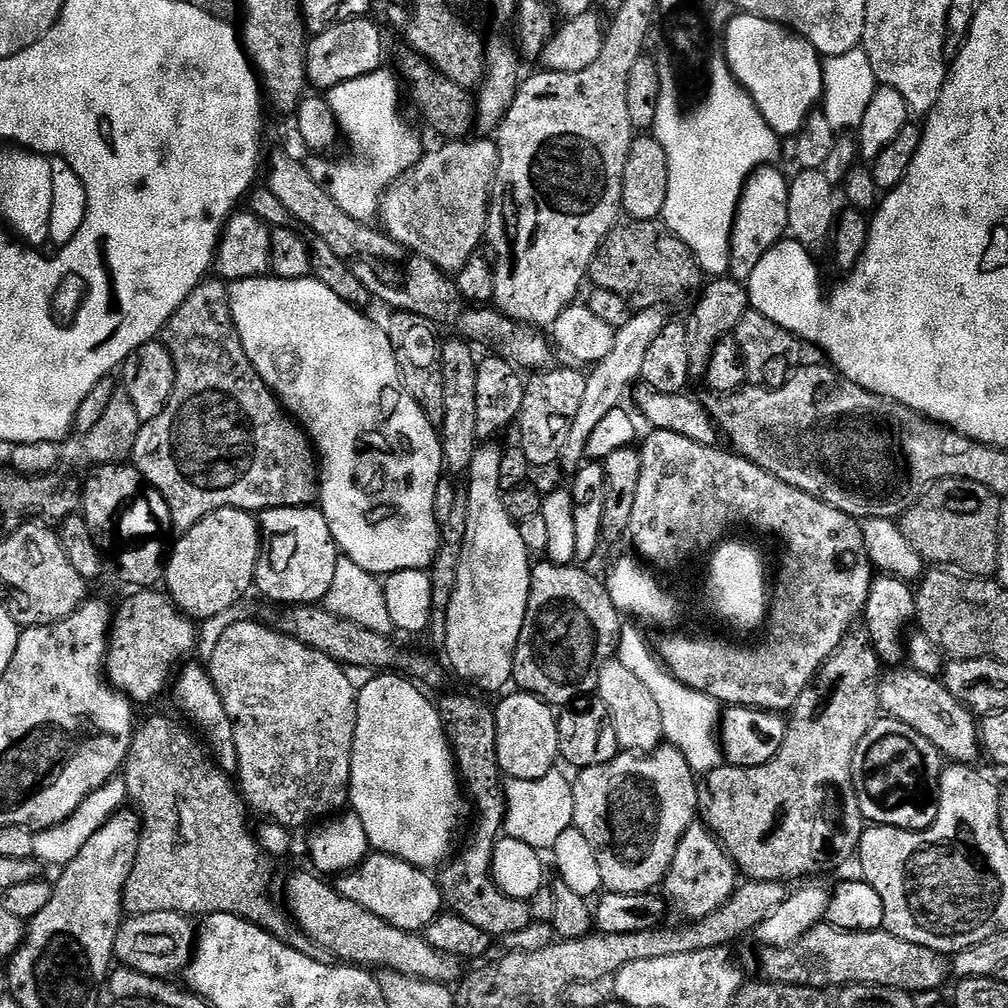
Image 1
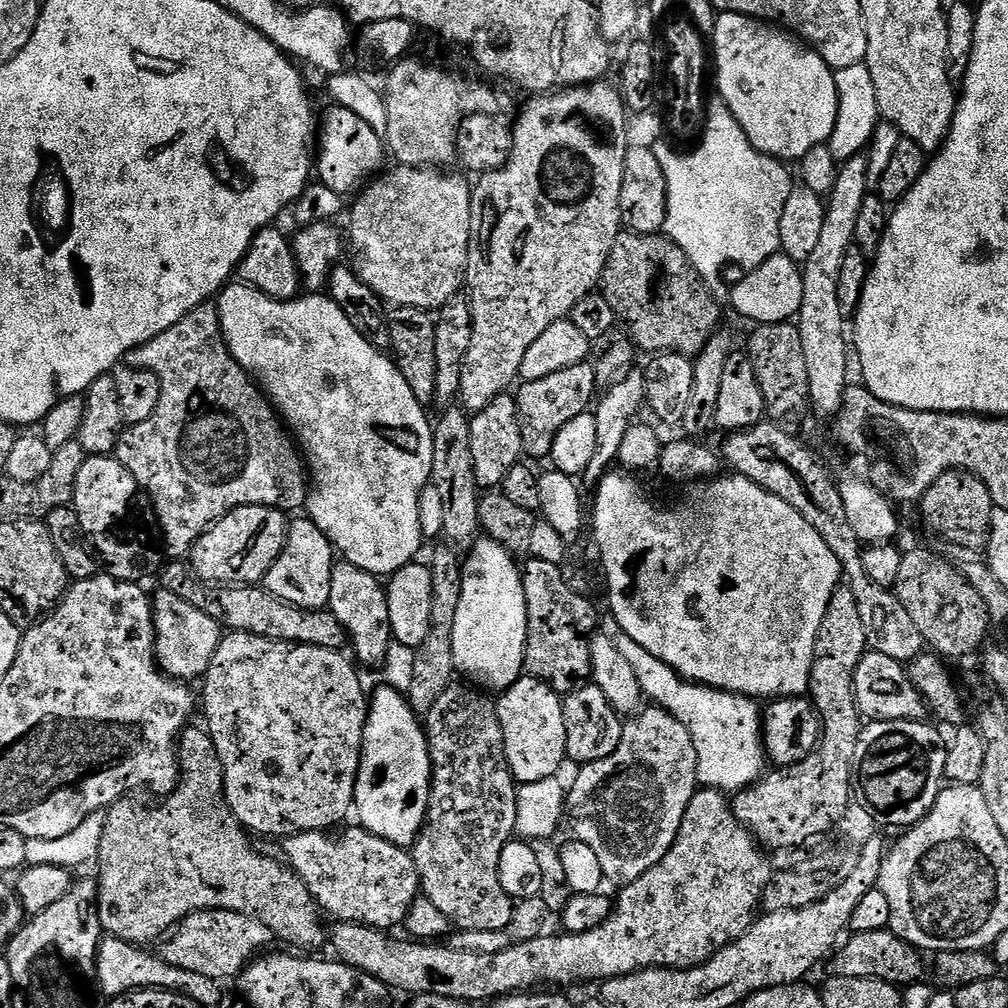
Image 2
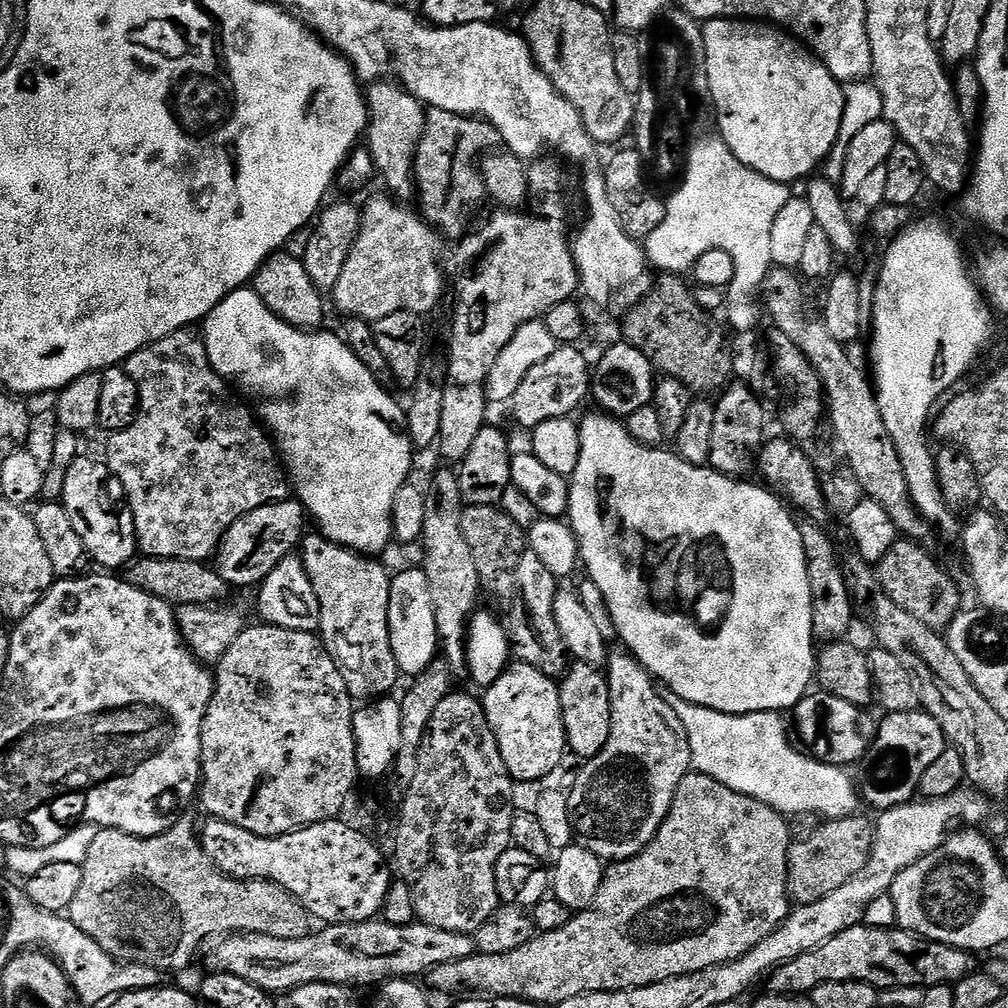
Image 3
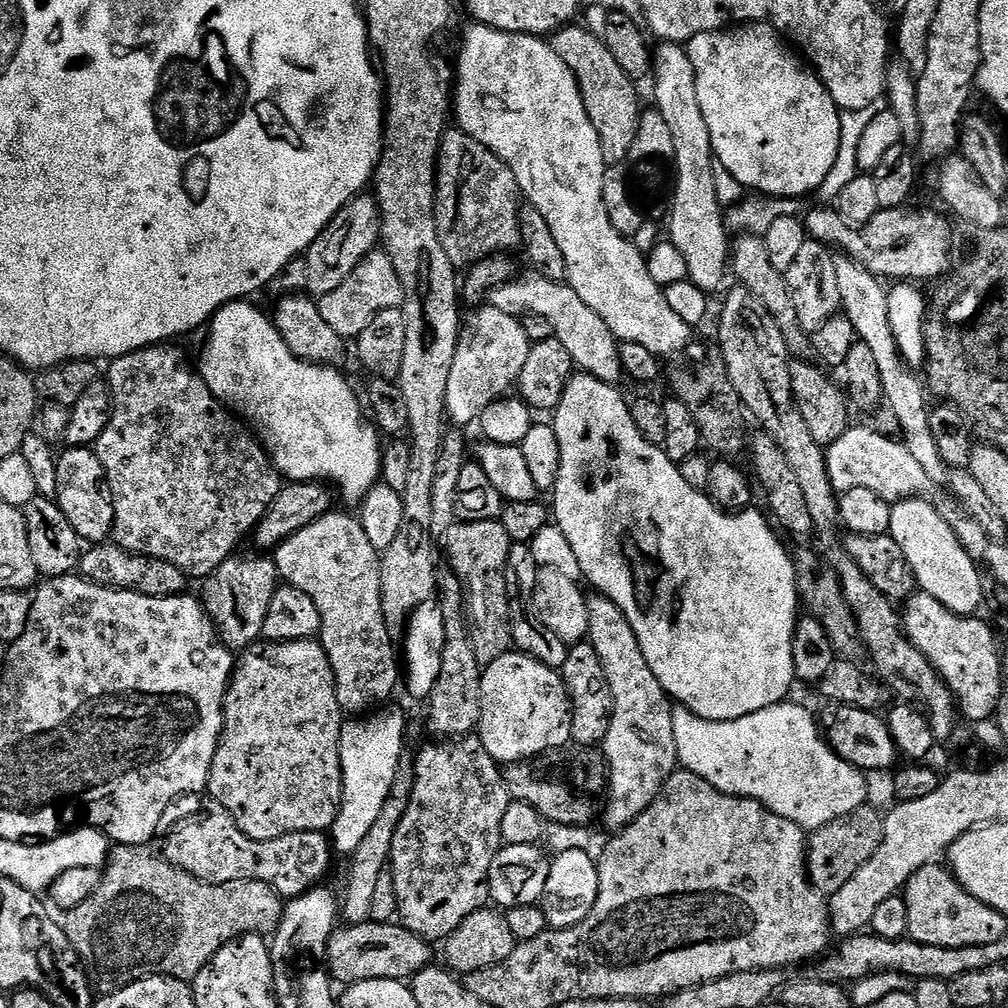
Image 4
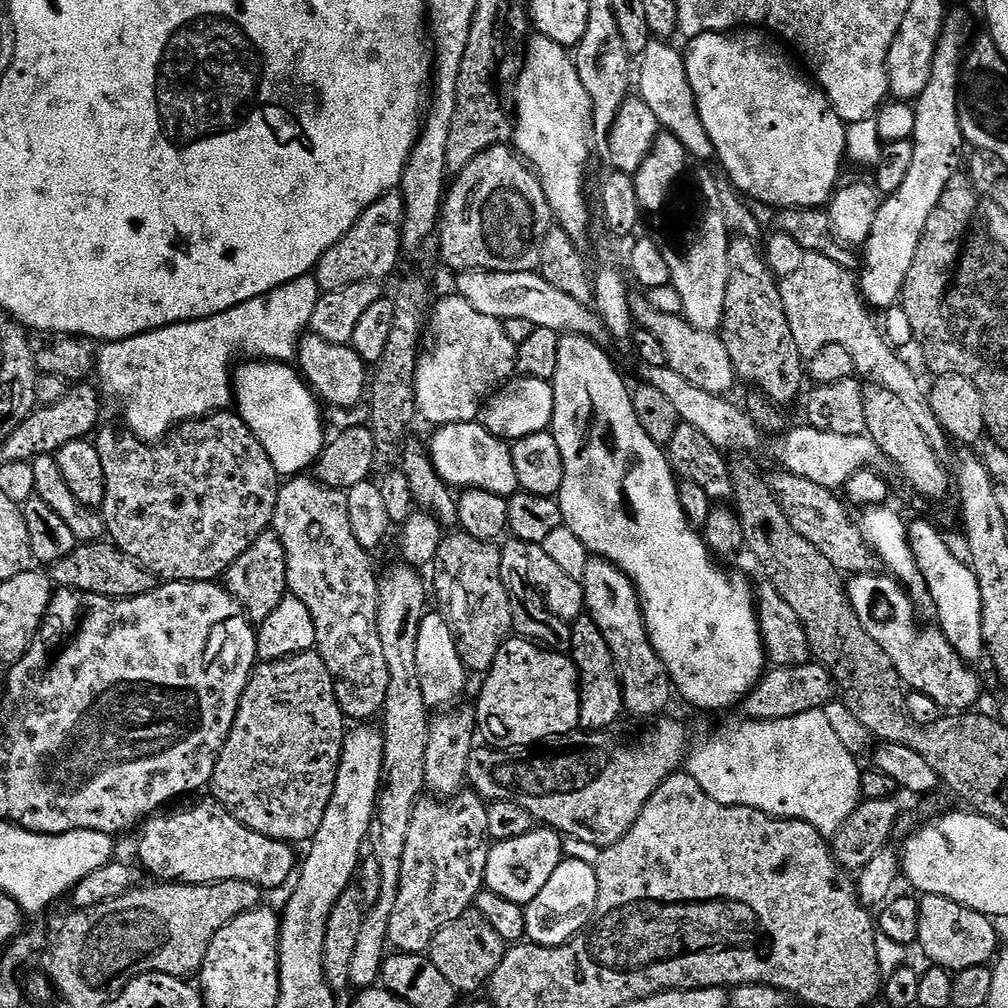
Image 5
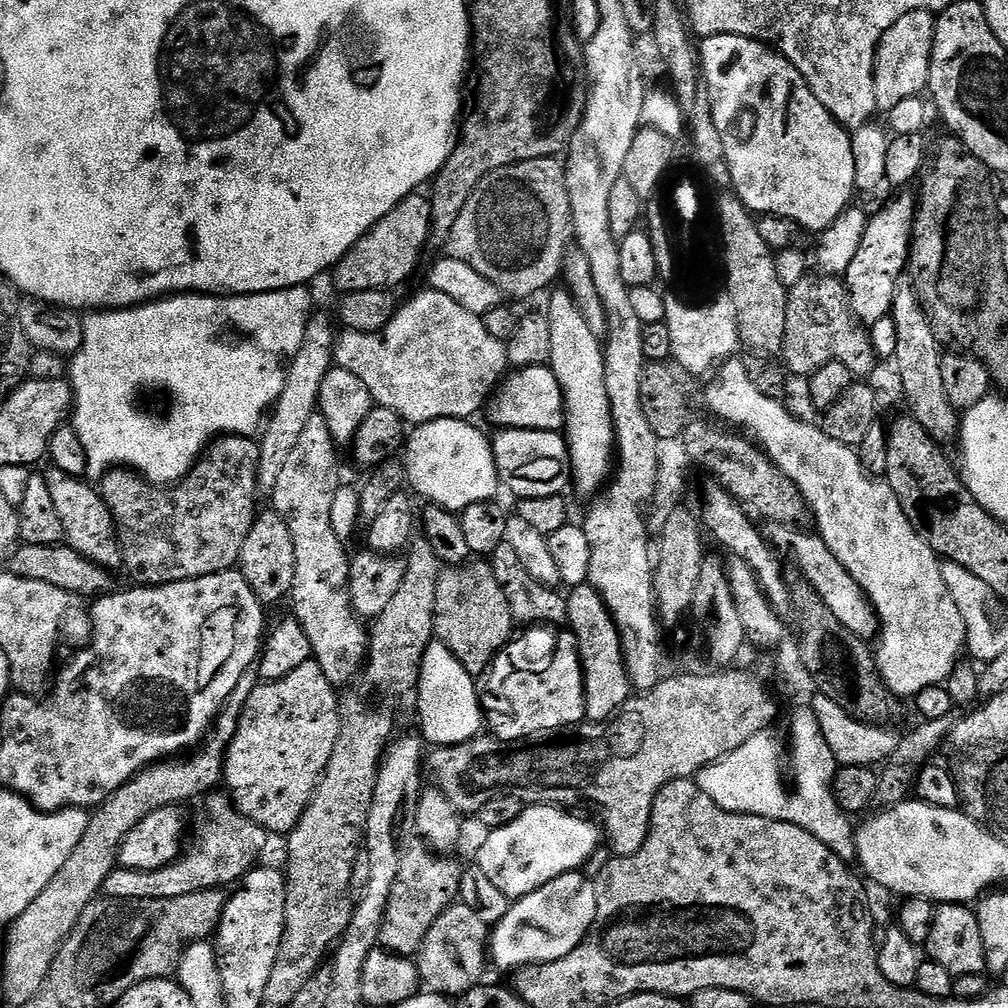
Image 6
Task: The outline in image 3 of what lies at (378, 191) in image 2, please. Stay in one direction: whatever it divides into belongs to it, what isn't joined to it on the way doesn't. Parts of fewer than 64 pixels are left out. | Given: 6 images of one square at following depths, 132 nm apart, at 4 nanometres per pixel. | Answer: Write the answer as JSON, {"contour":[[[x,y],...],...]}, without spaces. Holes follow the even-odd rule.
{"contour":[[[391,195],[376,196],[368,205],[363,205],[360,213],[360,233],[354,242],[354,246],[350,250],[350,258],[346,258],[346,266],[342,266],[342,278],[338,278],[338,282],[332,287],[330,300],[336,303],[336,308],[340,312],[345,312],[348,316],[357,316],[360,320],[369,320],[375,322],[386,318],[390,314],[398,314],[399,312],[415,312],[417,314],[429,314],[440,304],[440,299],[444,296],[444,268],[440,265],[440,251],[443,250],[444,244],[441,233],[437,231],[432,224],[424,218],[424,216],[415,212],[407,212],[407,207],[401,206]]]}

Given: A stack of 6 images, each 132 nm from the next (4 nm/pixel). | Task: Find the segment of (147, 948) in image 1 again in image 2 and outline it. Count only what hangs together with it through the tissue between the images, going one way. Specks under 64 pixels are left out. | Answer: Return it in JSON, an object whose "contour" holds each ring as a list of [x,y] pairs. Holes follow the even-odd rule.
{"contour":[[[206,910],[190,914],[185,920],[180,921],[175,931],[159,945],[161,948],[158,949],[158,955],[170,966],[225,982],[224,980],[230,979],[231,976],[232,979],[239,977],[240,973],[265,951],[263,948],[268,943],[273,943],[273,940],[271,930],[246,914],[230,910]]]}

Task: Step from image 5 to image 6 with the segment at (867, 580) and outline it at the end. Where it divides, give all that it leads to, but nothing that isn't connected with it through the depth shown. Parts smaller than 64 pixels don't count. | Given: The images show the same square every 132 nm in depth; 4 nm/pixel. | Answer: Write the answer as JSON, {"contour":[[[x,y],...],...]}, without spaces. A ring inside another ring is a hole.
{"contour":[[[769,523],[767,527],[763,529],[765,540],[772,545],[773,549],[779,550],[781,553],[783,553],[782,551],[789,552],[796,559],[796,564],[800,567],[799,575],[811,584],[812,589],[822,598],[822,602],[826,602],[830,612],[842,622],[842,626],[846,630],[850,630],[853,636],[875,637],[878,632],[876,609],[872,607],[855,578],[848,573],[846,566],[842,566],[842,562],[838,562],[838,558],[834,558],[830,546],[826,546],[823,538],[811,531],[809,531],[810,533],[800,532],[804,530],[787,524]]]}

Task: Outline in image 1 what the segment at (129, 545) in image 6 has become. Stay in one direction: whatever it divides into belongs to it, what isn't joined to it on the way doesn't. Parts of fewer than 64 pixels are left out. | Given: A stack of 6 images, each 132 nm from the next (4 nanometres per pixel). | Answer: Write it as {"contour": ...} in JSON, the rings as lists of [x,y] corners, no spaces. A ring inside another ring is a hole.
{"contour":[[[206,278],[202,281],[192,291],[190,298],[186,298],[186,302],[182,302],[182,306],[178,306],[176,313],[168,320],[168,325],[165,326],[162,333],[162,343],[168,347],[168,352],[176,364],[174,390],[170,394],[167,406],[162,410],[162,414],[158,414],[158,418],[141,423],[140,433],[134,442],[130,460],[144,476],[144,483],[157,488],[162,494],[162,498],[166,498],[166,506],[170,506],[173,529],[180,534],[188,532],[195,524],[202,522],[202,518],[206,518],[206,514],[223,508],[240,508],[244,512],[259,514],[266,511],[267,508],[306,508],[315,505],[318,500],[318,457],[314,451],[314,445],[308,439],[308,433],[277,400],[275,392],[261,378],[258,370],[254,370],[250,358],[246,358],[246,350],[238,338],[238,330],[234,326],[234,318],[230,310],[228,284],[219,278]]]}

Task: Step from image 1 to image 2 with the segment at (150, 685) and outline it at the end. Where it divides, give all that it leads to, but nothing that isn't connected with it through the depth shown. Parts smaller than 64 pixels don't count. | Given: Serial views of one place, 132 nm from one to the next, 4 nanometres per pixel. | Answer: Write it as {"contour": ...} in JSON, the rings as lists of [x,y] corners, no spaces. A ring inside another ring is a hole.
{"contour":[[[160,588],[157,596],[151,597],[152,617],[156,627],[156,662],[160,671],[181,682],[199,681],[208,672],[210,662],[218,650],[222,639],[222,626],[210,614],[202,614],[198,606],[170,594],[170,590]]]}

